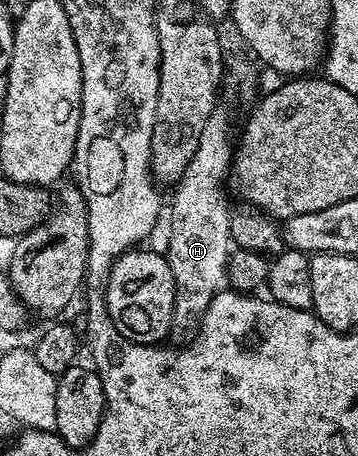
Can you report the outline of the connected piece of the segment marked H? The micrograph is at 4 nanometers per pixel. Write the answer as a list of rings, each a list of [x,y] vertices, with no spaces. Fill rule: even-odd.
[[[215,104],[215,107],[204,121],[201,129],[200,141],[197,142],[197,151],[193,154],[192,161],[186,167],[177,185],[176,193],[172,201],[172,213],[170,215],[170,237],[165,257],[172,271],[174,295],[173,295],[173,321],[171,323],[171,340],[178,345],[184,345],[193,340],[194,330],[199,326],[203,312],[214,300],[218,292],[227,286],[226,271],[227,261],[232,250],[230,238],[230,205],[224,201],[222,183],[229,176],[233,166],[234,143],[230,141],[230,111],[223,106]]]

